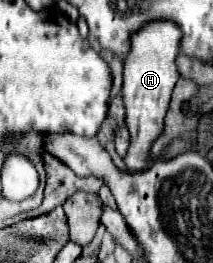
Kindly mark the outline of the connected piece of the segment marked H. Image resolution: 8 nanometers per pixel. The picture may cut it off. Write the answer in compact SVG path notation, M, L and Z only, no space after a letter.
M150 22L132 36L132 50L130 50L128 60L124 62L124 82L122 82L122 100L124 100L124 108L126 108L126 128L130 132L130 144L128 144L128 152L124 156L124 164L132 172L140 172L142 168L148 168L152 164L150 148L152 148L154 140L164 130L164 118L168 112L170 94L172 94L172 88L178 80L174 60L180 52L180 38L182 38L180 28L174 22Z

